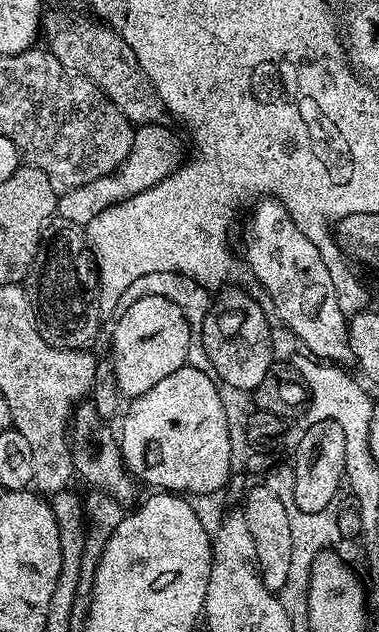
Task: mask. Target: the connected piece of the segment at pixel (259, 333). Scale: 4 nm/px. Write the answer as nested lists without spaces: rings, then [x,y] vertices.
[[[225,292],[213,301],[212,314],[202,323],[200,339],[211,360],[213,375],[223,385],[250,394],[272,371],[274,348],[270,345],[270,324],[265,310],[248,293]]]

